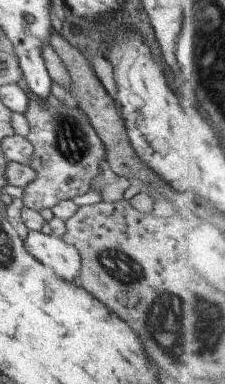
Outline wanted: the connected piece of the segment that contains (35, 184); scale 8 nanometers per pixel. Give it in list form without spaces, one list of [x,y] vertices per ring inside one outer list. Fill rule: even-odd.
[[[22,83],[22,87],[29,99],[28,108],[24,110],[25,118],[30,126],[26,137],[33,147],[33,154],[28,164],[36,172],[36,179],[23,187],[22,201],[24,206],[40,212],[43,209],[53,208],[60,200],[73,199],[75,196],[89,192],[94,180],[101,172],[99,164],[106,160],[106,148],[91,124],[89,116],[75,102],[70,99],[61,101],[52,93],[42,101],[31,89],[27,88],[27,84]]]

